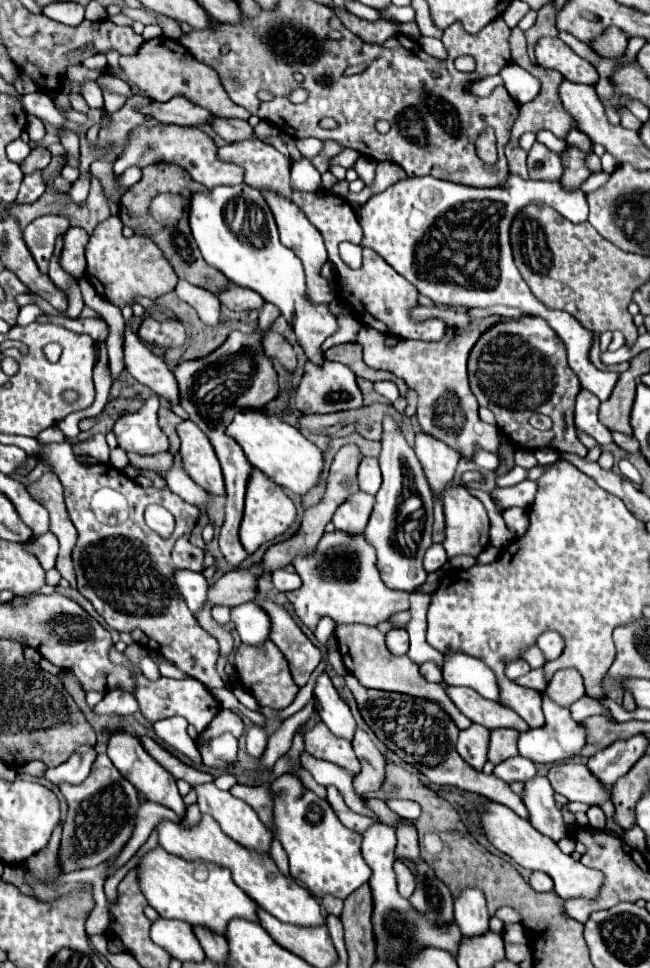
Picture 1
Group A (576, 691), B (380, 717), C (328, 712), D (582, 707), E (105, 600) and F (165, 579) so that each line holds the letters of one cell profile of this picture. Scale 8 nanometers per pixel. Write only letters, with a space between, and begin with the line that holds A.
A
B
C
D
E F

